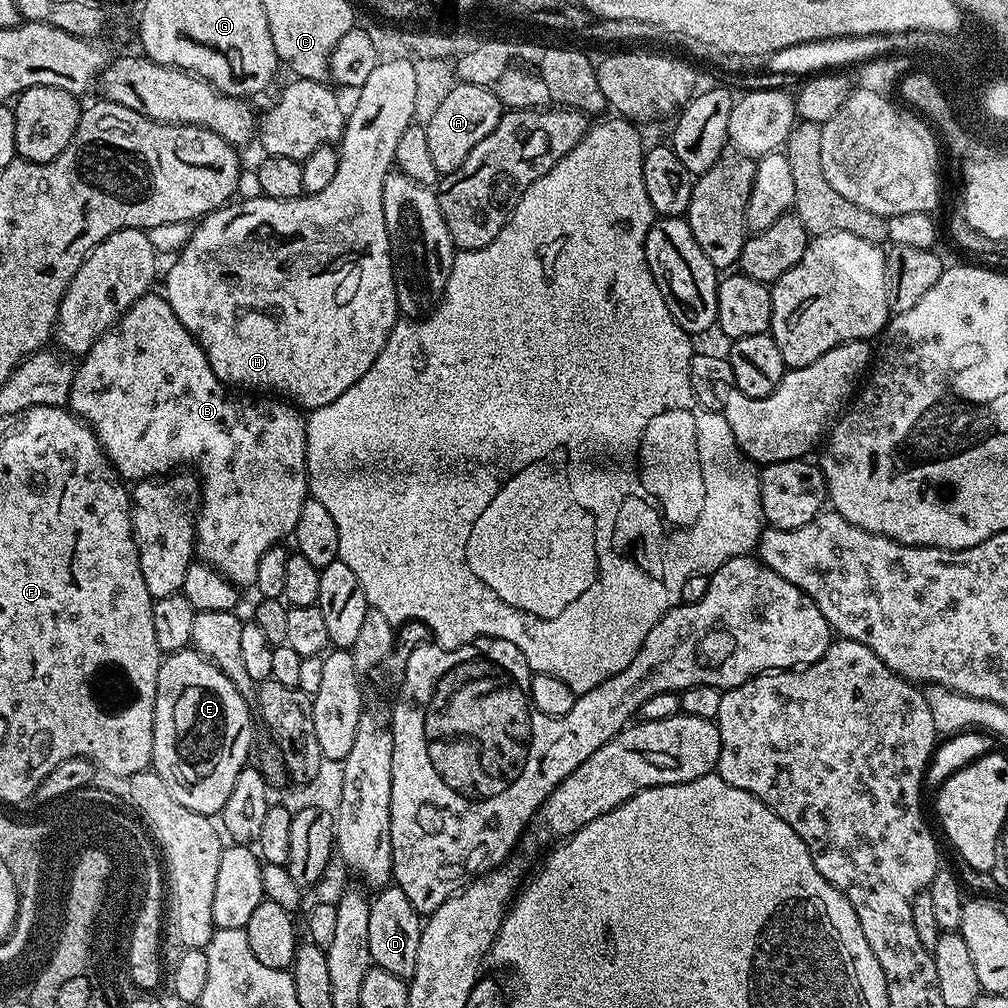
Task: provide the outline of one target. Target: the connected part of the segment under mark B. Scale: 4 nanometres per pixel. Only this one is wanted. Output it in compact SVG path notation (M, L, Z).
M149 294L138 298L138 302L134 302L134 306L127 308L120 319L111 328L104 331L102 338L98 338L98 342L94 342L94 346L90 346L90 350L75 365L72 389L67 402L67 407L75 416L79 416L85 424L92 426L92 431L100 439L101 448L108 455L111 464L116 467L116 472L121 480L125 482L151 480L177 466L194 466L202 481L200 512L196 516L196 556L203 563L217 568L229 582L237 586L255 585L258 578L258 561L262 559L262 554L266 554L266 550L277 547L283 541L280 540L283 536L291 537L295 533L298 514L302 514L302 506L310 496L308 491L308 451L306 450L306 430L304 429L306 420L301 409L280 398L260 398L264 400L255 400L255 398L257 397L252 394L233 394L229 391L215 376L198 341L189 334L186 326L182 326L182 322L171 310L170 302L165 300L163 295Z

